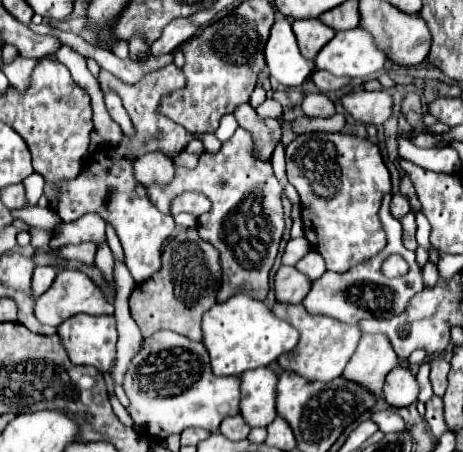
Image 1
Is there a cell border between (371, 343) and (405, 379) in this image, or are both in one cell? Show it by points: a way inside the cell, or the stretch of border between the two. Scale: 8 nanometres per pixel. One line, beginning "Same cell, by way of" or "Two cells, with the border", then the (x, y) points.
Two cells, with the border (383, 400), (382, 391), (383, 386), (385, 385), (387, 374), (389, 374), (391, 370), (394, 370), (398, 365)

